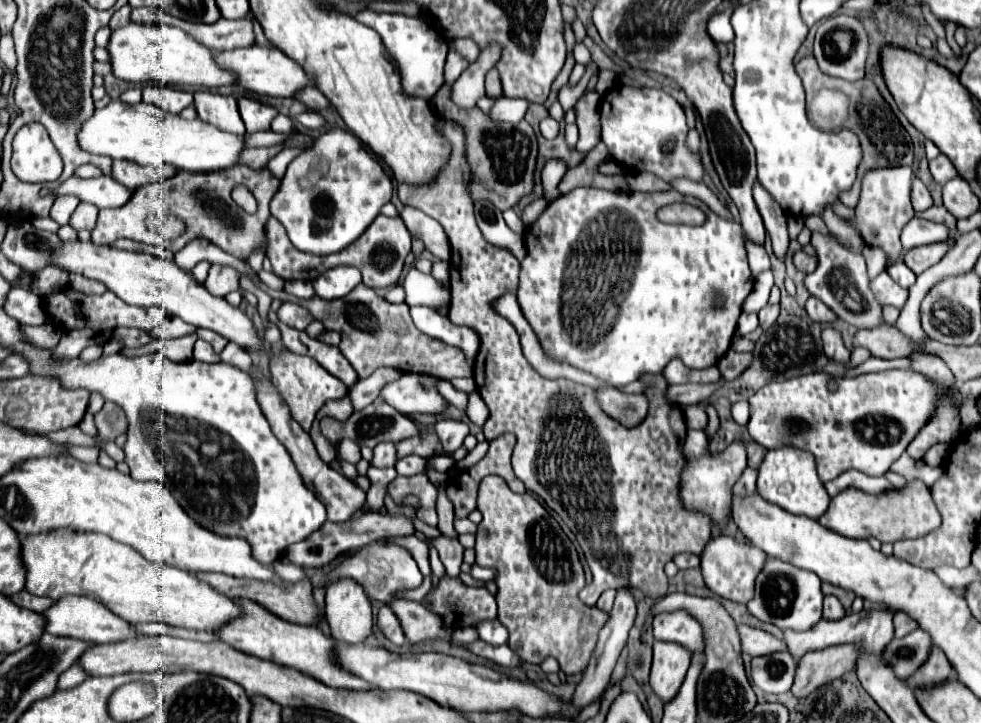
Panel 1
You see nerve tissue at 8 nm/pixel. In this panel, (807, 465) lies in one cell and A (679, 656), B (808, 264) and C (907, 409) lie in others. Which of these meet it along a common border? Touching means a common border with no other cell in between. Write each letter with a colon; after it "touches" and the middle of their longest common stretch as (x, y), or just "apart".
A: apart
B: apart
C: touches (807, 452)

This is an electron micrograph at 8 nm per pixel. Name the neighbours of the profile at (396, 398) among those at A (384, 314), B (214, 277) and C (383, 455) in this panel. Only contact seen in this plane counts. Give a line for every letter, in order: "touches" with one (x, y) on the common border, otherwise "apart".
A: touches (420, 374)
B: apart
C: apart

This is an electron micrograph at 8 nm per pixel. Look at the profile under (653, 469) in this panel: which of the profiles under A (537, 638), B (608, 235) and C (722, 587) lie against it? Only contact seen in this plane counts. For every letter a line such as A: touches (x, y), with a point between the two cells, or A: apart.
A: touches (583, 601)
B: touches (518, 277)
C: touches (705, 545)

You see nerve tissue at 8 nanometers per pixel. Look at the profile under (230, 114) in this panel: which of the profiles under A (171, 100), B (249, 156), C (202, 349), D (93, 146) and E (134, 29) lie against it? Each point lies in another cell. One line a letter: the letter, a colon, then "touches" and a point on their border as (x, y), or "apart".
A: touches (193, 97)
B: apart
C: apart
D: touches (219, 127)
E: touches (204, 88)

